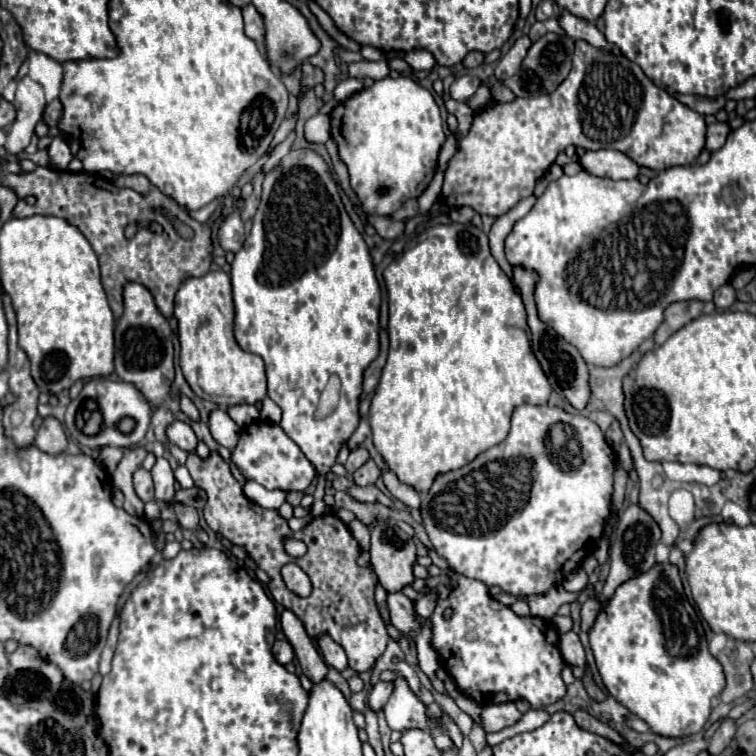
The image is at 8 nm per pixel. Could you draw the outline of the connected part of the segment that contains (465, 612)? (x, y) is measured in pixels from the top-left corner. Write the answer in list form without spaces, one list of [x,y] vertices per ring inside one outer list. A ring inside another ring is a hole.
[[[453,571],[451,575],[455,581],[451,585],[451,597],[439,599],[433,613],[433,647],[439,653],[441,667],[455,679],[459,691],[483,705],[527,699],[533,709],[541,709],[561,699],[567,689],[565,683],[561,681],[561,669],[565,667],[565,663],[557,647],[559,639],[553,623],[541,617],[517,617],[507,605],[495,601],[489,595],[485,583],[467,579]],[[447,609],[453,611],[449,619],[445,619],[443,615]]]

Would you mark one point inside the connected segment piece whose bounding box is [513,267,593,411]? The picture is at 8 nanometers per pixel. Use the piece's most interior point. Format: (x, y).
(568, 374)

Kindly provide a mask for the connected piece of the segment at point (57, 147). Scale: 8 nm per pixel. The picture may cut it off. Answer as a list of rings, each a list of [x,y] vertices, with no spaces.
[[[55,137],[51,141],[51,145],[47,147],[47,155],[49,155],[49,163],[53,167],[57,167],[57,169],[67,169],[69,161],[73,159],[69,145],[63,139],[59,139],[59,137]]]

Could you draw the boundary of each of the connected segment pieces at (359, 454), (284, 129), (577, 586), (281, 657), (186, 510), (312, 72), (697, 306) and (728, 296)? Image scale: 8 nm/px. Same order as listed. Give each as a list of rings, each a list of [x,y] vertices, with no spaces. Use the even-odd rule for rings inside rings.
[[[355,449],[355,451],[351,451],[349,453],[349,459],[347,459],[347,463],[345,463],[345,469],[347,469],[347,473],[355,473],[361,465],[365,465],[369,461],[369,453],[365,451],[365,449]]]
[[[295,114],[289,119],[286,119],[286,120],[284,119],[279,129],[275,132],[273,141],[271,142],[271,145],[269,146],[269,149],[268,149],[269,154],[271,154],[275,149],[275,147],[280,143],[282,143],[288,137],[290,132],[294,130],[297,119],[298,119],[298,114]]]
[[[579,567],[579,569],[575,569],[565,581],[563,581],[563,587],[565,587],[565,591],[573,591],[573,593],[579,593],[579,591],[583,591],[585,589],[585,585],[587,585],[587,573]]]
[[[275,641],[273,655],[277,657],[277,661],[281,665],[287,665],[287,663],[291,663],[295,659],[295,653],[293,653],[293,647],[291,647],[289,641]]]
[[[173,503],[173,511],[175,511],[177,521],[179,521],[179,525],[181,525],[181,527],[197,529],[197,523],[199,523],[197,509],[193,509],[193,507],[185,507],[183,503]]]
[[[305,61],[305,63],[301,65],[301,87],[303,87],[301,93],[305,93],[307,89],[315,87],[315,85],[321,83],[321,81],[323,81],[323,71],[317,69],[315,65],[311,65],[309,61]]]
[[[685,301],[685,303],[673,303],[667,313],[665,313],[665,321],[659,325],[659,329],[655,331],[655,345],[663,345],[677,329],[681,329],[687,321],[699,317],[703,313],[703,303],[699,301]]]
[[[723,285],[721,289],[715,291],[715,297],[713,297],[713,303],[719,307],[719,309],[727,309],[735,303],[735,289],[731,285]]]

